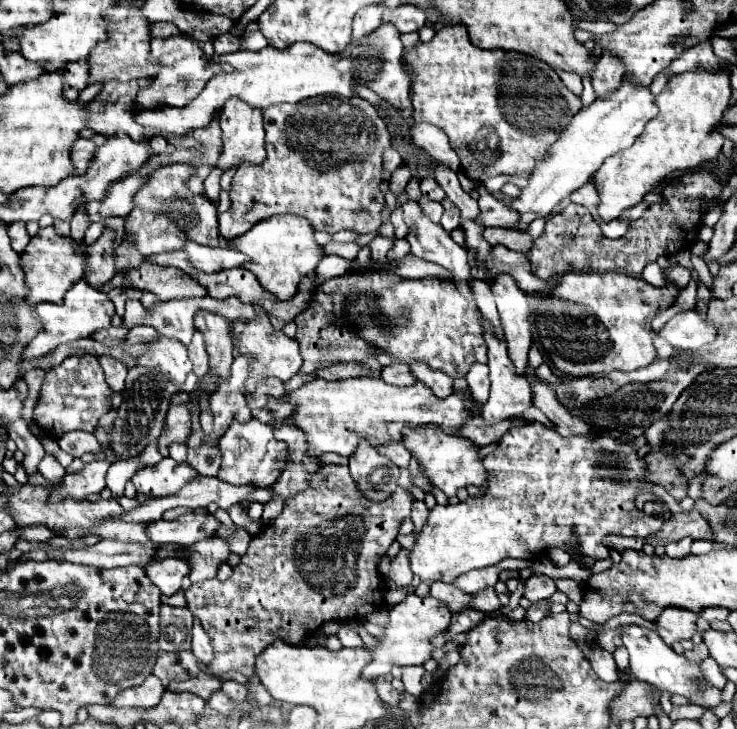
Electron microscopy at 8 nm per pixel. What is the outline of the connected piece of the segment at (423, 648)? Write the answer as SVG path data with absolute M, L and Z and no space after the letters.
M409 593L401 603L391 607L389 611L389 625L385 629L385 635L379 637L381 645L369 649L373 659L363 669L363 675L369 679L375 679L379 675L387 675L393 667L405 667L405 665L423 665L427 659L431 659L435 645L431 643L431 637L445 635L451 625L451 611L443 601L433 599L431 595L421 599L415 593Z

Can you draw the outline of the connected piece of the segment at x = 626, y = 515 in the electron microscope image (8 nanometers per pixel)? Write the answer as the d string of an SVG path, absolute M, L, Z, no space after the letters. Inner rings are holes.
M533 423L533 425L525 425L521 429L513 429L509 431L509 435L503 435L503 439L499 441L497 449L493 453L489 453L485 457L485 467L489 467L489 471L493 471L493 479L487 483L487 491L483 497L469 497L467 501L459 501L455 505L435 505L435 509L429 513L429 523L425 525L425 531L421 535L415 535L417 537L417 545L411 549L411 555L409 555L409 561L411 561L411 571L415 575L421 577L421 581L425 581L427 585L431 585L433 581L445 581L445 583L453 583L459 575L471 571L471 569L479 569L479 567L489 567L489 565L497 565L501 563L503 559L507 557L513 557L513 559L525 559L525 561L531 561L533 557L541 557L545 551L553 549L553 547L559 547L571 555L585 555L585 557L591 557L591 559L609 559L609 547L603 543L603 539L607 535L625 535L625 537L649 537L657 531L661 531L663 527L663 515L647 515L643 511L639 511L635 507L635 499L645 493L645 491L651 491L653 487L657 487L655 483L649 483L645 481L643 477L647 475L645 471L645 457L639 457L637 455L637 449L635 445L629 441L629 443L619 443L617 439L613 439L605 429L599 429L599 427L593 427L597 429L595 435L575 435L575 437L561 437L557 431L551 431L551 429L545 429L541 423ZM571 539L577 539L577 549L573 549L569 545Z

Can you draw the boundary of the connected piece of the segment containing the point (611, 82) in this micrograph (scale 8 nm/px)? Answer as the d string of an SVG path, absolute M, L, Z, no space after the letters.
M603 51L601 59L597 63L597 71L593 73L595 95L601 97L601 95L607 95L609 91L613 91L613 87L617 87L617 79L621 79L623 71L625 71L623 59Z

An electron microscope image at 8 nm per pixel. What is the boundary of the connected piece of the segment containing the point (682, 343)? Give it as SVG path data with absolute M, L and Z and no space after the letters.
M697 309L681 311L661 329L661 337L665 337L675 349L701 349L715 341L717 327L713 321L703 317Z

